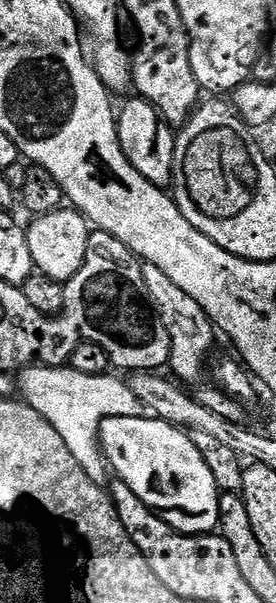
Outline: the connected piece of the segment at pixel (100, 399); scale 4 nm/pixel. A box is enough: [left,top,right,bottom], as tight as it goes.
[20,365,151,488]

